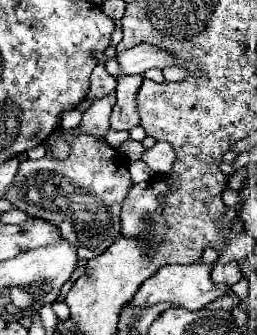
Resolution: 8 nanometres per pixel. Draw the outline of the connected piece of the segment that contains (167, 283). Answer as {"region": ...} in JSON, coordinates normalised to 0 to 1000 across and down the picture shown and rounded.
{"region":[[[782,776],[759,788],[735,788],[735,794],[704,794],[704,788],[626,794],[580,836],[556,842],[556,854],[525,878],[510,913],[580,919],[580,913],[619,907],[619,901],[658,901],[665,913],[696,913],[696,919],[759,931],[759,925],[805,913],[813,901],[844,896],[852,884],[868,884],[883,872],[875,854],[844,854],[821,836],[821,800],[829,800],[829,788],[790,788]]]}

